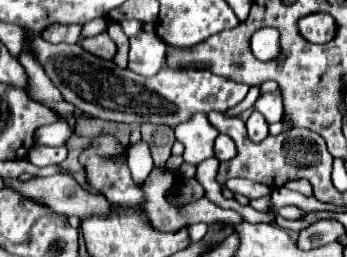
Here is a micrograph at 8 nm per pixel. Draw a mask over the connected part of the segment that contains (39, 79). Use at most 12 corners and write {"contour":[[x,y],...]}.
{"contour":[[26,51],[20,63],[30,75],[28,97],[66,115],[74,107],[62,99],[60,91]]}

